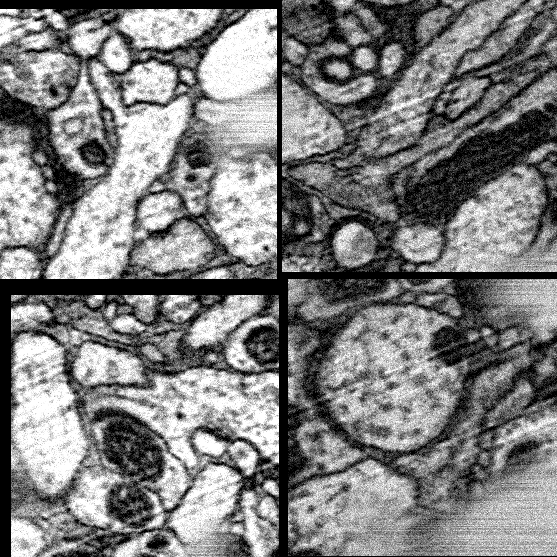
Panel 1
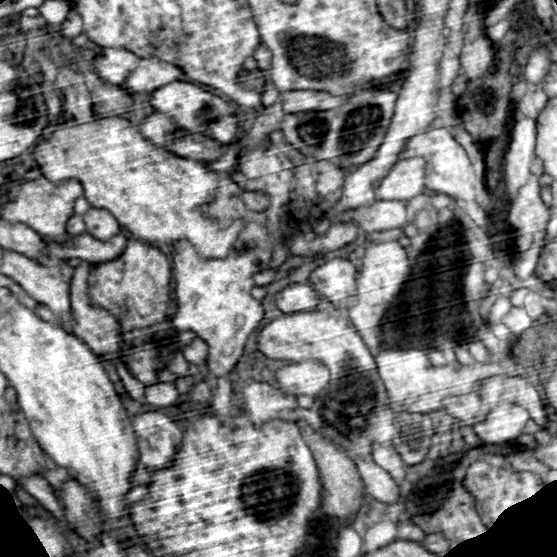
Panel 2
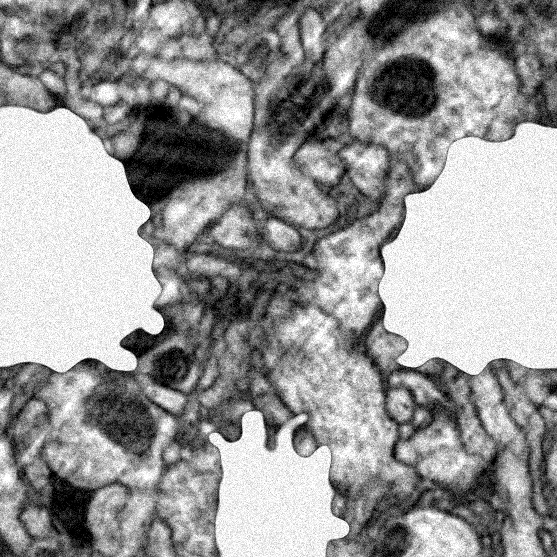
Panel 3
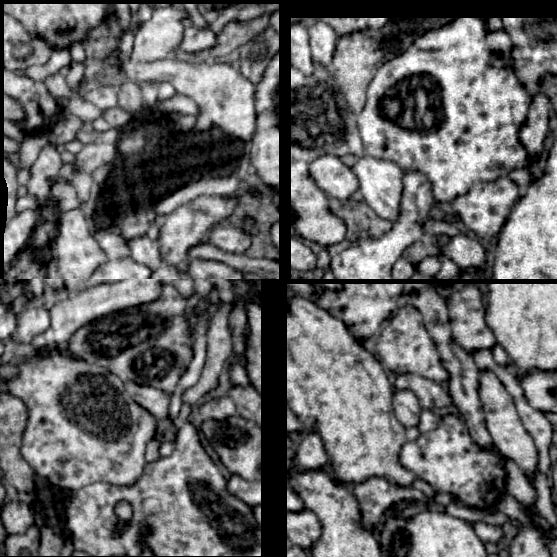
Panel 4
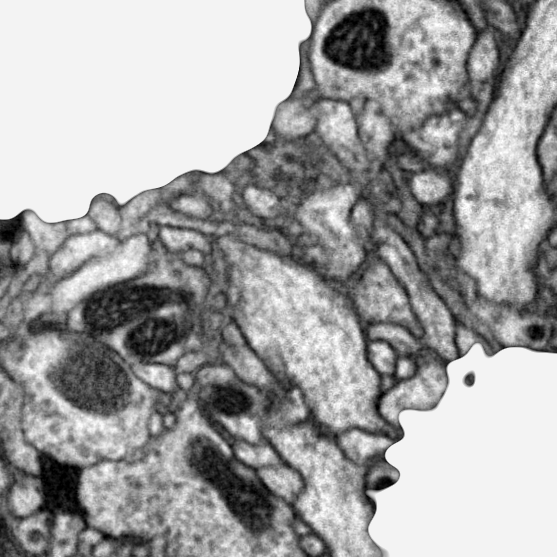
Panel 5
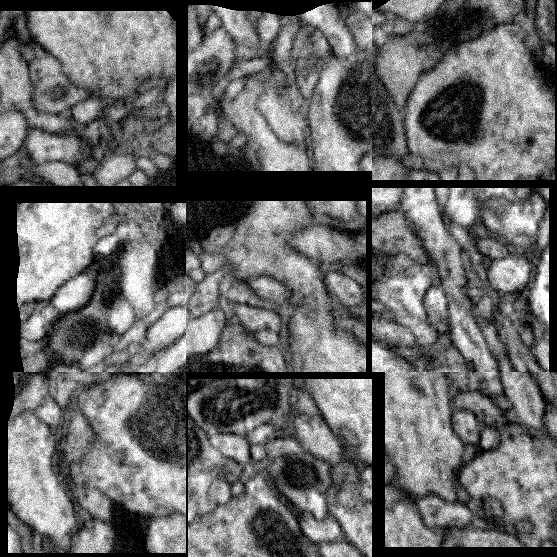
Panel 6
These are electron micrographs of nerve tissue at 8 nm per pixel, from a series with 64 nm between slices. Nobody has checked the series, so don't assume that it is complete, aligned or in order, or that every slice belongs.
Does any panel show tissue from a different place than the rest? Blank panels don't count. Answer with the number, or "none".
1

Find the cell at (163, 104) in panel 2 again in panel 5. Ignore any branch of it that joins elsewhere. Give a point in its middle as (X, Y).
(237, 407)

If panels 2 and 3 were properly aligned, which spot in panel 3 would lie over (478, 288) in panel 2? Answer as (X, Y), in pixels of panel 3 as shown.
(123, 142)

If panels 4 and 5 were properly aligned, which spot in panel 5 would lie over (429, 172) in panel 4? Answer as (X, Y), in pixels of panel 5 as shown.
(382, 110)

